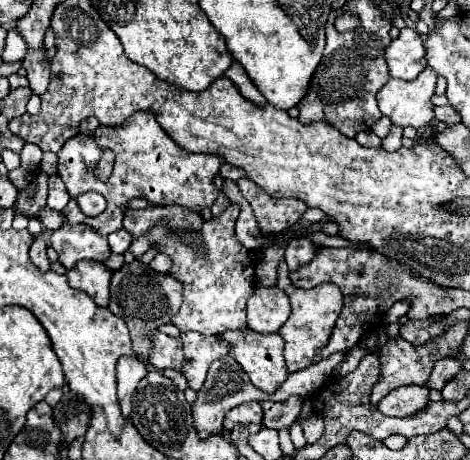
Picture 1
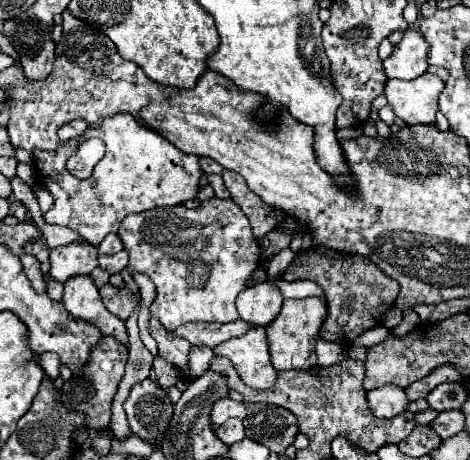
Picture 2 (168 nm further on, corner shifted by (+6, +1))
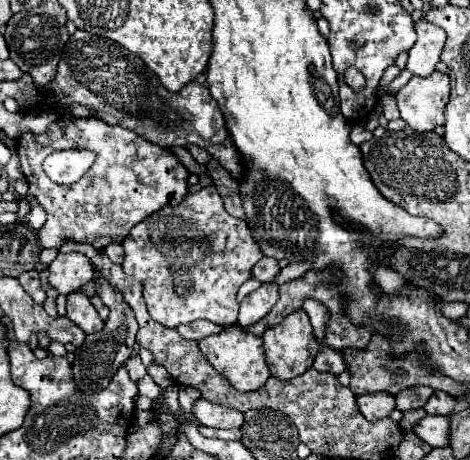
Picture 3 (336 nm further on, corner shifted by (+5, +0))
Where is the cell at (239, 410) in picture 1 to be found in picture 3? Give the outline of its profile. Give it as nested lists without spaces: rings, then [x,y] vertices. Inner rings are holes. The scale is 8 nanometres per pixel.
[[[206,399],[196,400],[192,406],[194,418],[208,428],[240,428],[244,422],[244,416],[238,410],[226,408],[226,406],[216,406],[212,402],[206,402]]]

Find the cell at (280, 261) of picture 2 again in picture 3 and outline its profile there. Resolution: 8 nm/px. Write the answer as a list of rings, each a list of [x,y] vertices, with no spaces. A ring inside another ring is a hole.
[[[262,258],[254,268],[252,268],[252,278],[260,282],[272,282],[276,274],[280,272],[280,266],[274,258]]]

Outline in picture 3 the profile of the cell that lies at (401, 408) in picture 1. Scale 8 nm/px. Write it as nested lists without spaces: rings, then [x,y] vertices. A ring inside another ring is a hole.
[[[364,394],[356,398],[358,410],[368,422],[376,422],[386,418],[394,410],[394,396],[392,394]]]

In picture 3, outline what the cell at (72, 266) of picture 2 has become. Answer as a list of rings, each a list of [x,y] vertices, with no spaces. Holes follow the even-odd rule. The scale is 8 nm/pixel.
[[[58,252],[54,262],[48,266],[48,284],[64,296],[76,292],[80,286],[90,282],[92,276],[94,276],[94,268],[90,260],[78,252],[70,252],[70,254]]]

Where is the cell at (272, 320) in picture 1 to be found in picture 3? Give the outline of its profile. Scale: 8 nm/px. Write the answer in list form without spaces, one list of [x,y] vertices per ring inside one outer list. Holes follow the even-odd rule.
[[[262,284],[258,290],[248,294],[242,304],[240,304],[240,314],[238,314],[238,324],[242,328],[256,324],[262,320],[272,306],[278,302],[278,286],[276,284]]]

